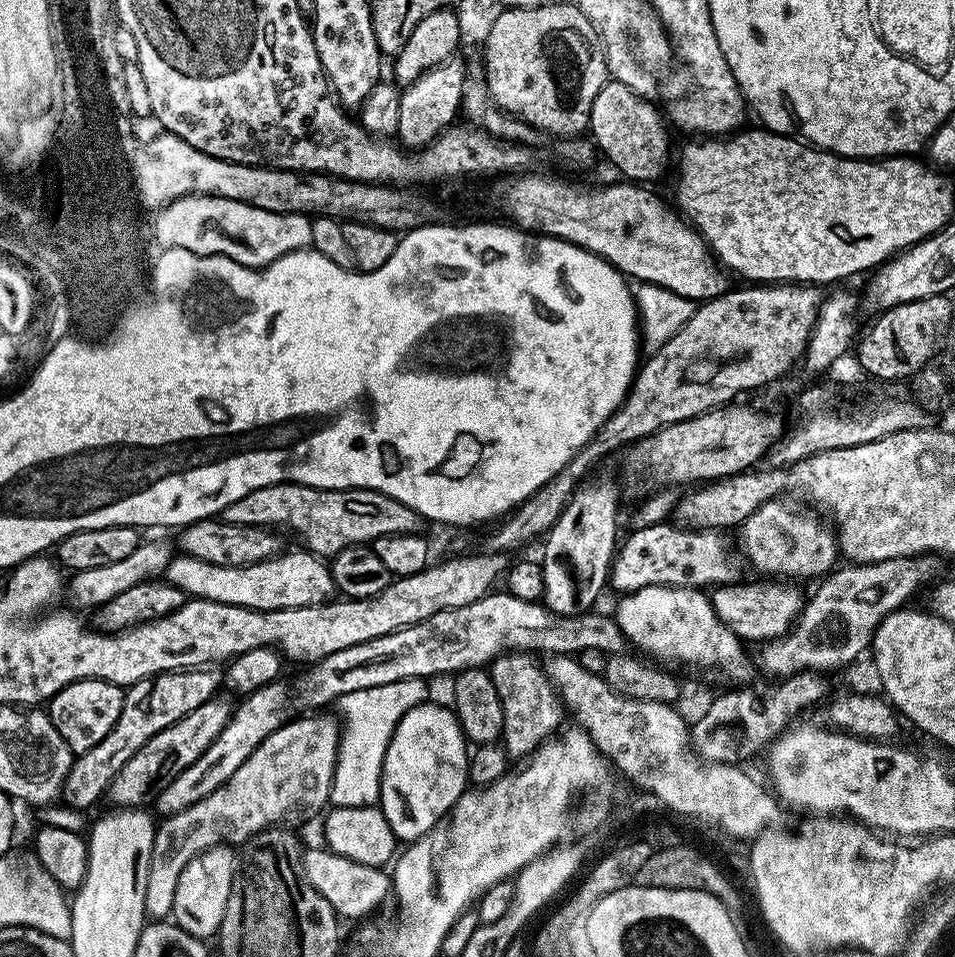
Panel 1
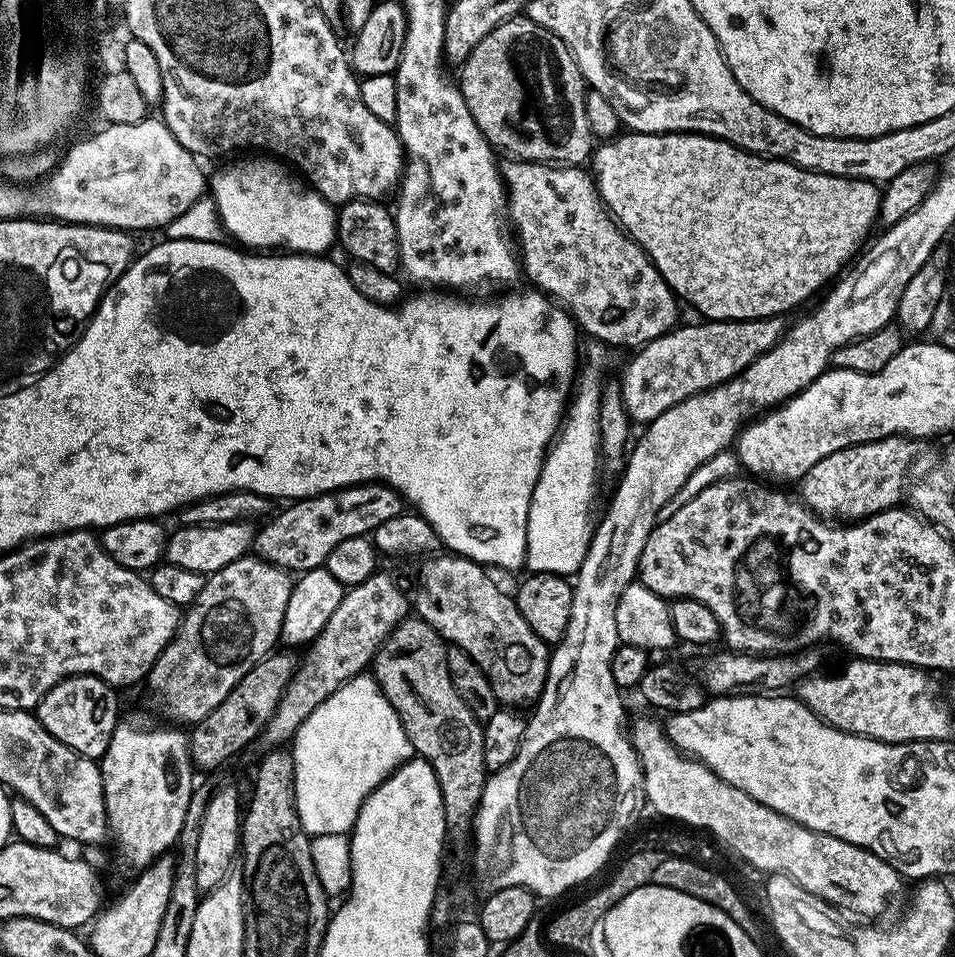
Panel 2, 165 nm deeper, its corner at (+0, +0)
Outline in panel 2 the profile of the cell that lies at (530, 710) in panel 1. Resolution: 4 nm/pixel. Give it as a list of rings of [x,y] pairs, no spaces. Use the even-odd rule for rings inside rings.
[[[440,555],[421,563],[425,563],[420,568],[424,580],[416,584],[415,615],[425,620],[451,647],[460,648],[474,658],[478,670],[492,683],[501,705],[535,705],[544,692],[549,645],[526,626],[526,618],[518,614],[515,599],[488,577],[489,569],[485,565],[475,564],[465,556]]]

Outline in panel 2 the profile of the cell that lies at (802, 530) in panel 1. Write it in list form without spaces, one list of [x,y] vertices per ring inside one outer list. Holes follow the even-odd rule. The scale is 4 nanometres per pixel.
[[[887,436],[838,450],[806,470],[798,482],[799,499],[815,515],[832,522],[855,522],[897,507],[900,495],[906,492],[904,479],[916,460],[916,444],[915,439],[906,436]]]

